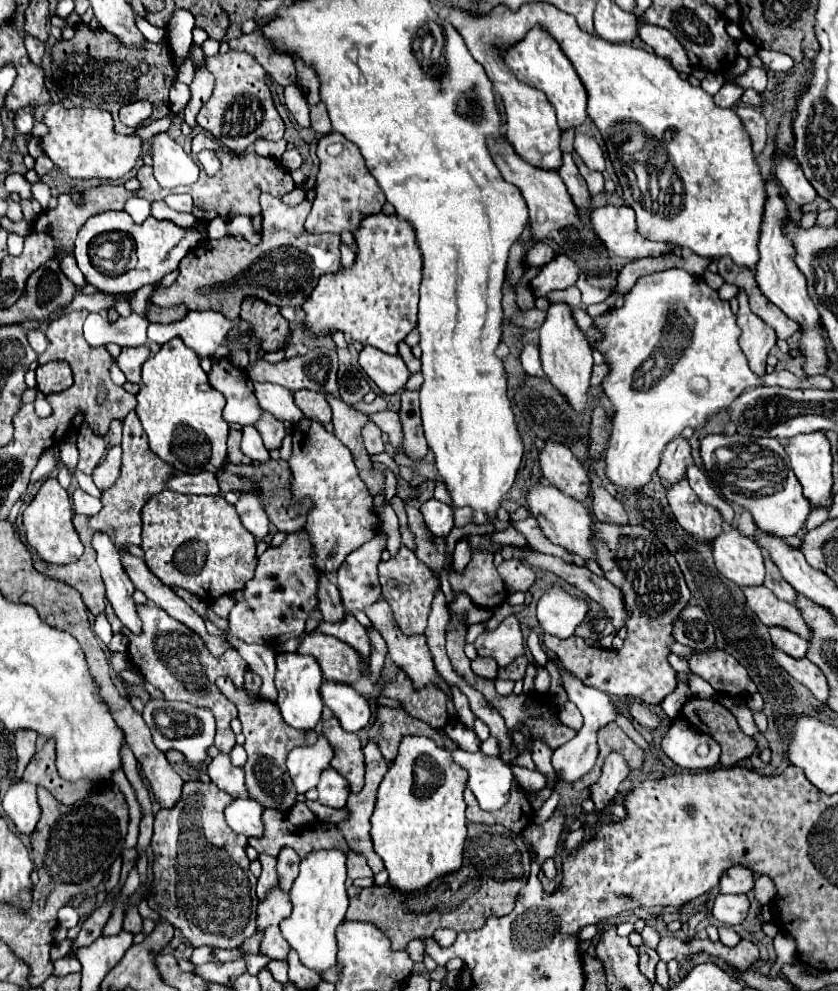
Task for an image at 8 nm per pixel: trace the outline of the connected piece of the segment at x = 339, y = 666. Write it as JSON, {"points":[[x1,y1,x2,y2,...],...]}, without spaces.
{"points":[[306,633,298,653,312,655,322,667,324,679,338,683,356,683,362,677,370,677,368,659,364,661,350,645,324,633]]}

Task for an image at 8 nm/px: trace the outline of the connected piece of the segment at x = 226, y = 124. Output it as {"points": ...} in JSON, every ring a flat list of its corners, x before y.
{"points":[[228,51,224,55,206,57,208,71,216,77,216,85,208,103,196,115,196,123,212,133,224,147,244,153,256,139,278,141,284,135,284,121,280,119,268,85,264,83,266,71,248,55]]}

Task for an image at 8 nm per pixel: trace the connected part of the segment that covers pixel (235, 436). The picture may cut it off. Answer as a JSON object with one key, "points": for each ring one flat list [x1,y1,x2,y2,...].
{"points":[[230,429,230,437,228,437,228,459,230,459,230,463,234,463,234,465,242,465,242,463,250,465,252,459,246,457,246,455,240,451,240,439,242,439,242,433,236,431,236,429]]}

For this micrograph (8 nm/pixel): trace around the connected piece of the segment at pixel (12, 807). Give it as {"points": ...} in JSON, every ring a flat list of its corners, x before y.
{"points":[[18,781,10,785,2,799,4,813,14,821,22,835,30,835,40,819,40,807,36,801,36,785]]}

